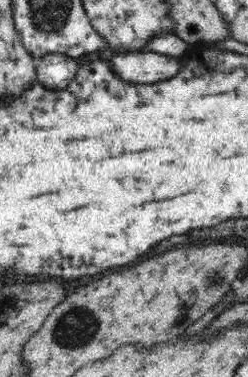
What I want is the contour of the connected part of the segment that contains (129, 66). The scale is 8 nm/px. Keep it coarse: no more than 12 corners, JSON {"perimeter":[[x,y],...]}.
{"perimeter":[[119,53],[111,69],[127,83],[172,78],[181,56]]}

